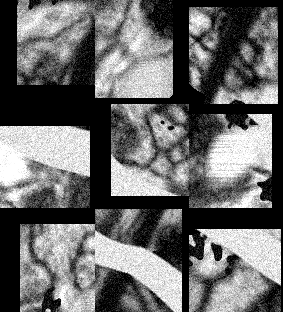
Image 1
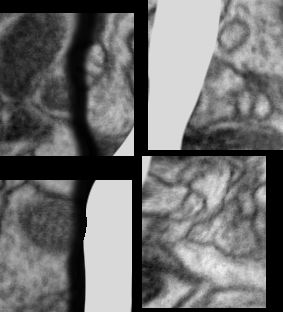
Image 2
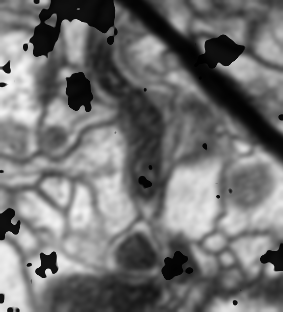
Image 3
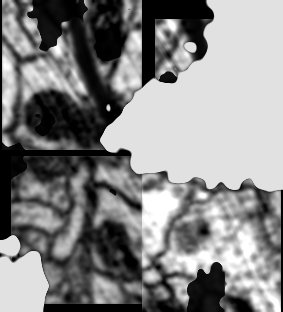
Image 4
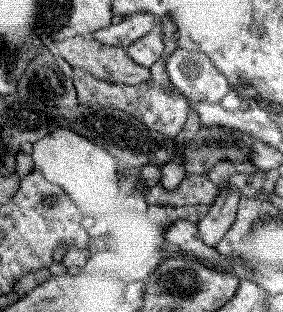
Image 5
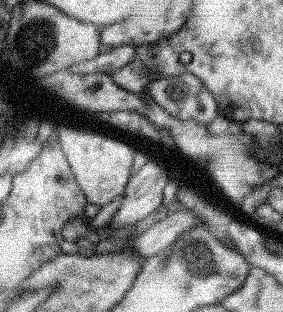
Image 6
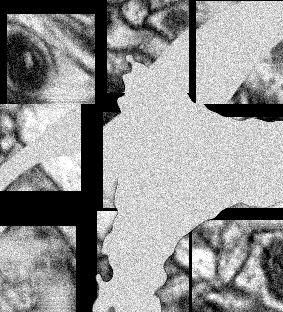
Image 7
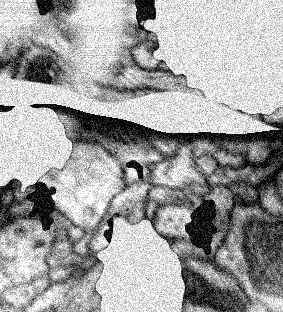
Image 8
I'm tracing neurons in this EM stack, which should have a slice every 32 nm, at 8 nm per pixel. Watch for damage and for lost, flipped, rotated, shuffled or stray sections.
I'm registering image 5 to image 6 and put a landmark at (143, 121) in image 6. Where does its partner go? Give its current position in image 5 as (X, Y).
(156, 97)

